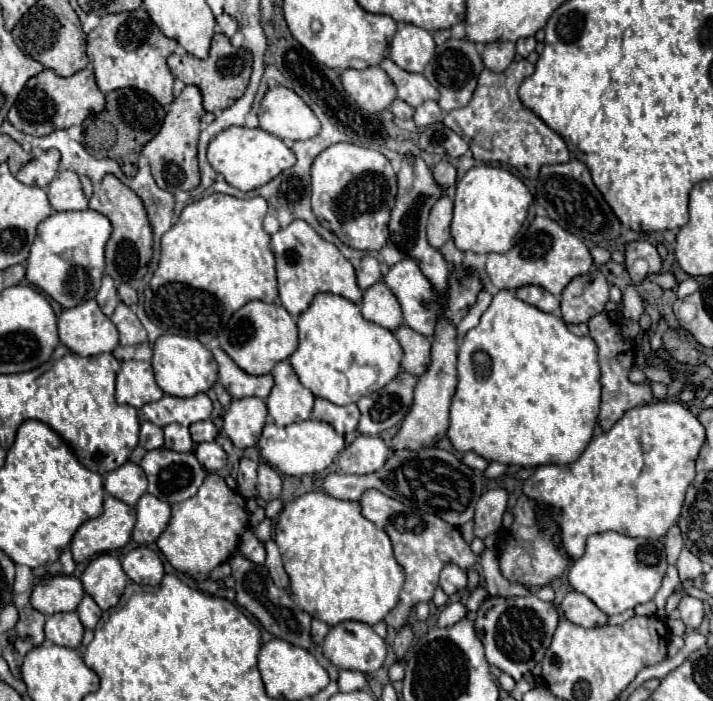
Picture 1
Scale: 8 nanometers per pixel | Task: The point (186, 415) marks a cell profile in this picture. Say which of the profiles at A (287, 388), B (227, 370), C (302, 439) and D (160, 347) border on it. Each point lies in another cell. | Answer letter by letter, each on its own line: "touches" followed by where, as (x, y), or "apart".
A: apart
B: apart
C: apart
D: touches (185, 397)

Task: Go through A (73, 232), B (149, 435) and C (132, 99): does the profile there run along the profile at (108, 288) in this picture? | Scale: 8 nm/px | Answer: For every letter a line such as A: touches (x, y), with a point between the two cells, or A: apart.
A: touches (100, 285)
B: apart
C: apart

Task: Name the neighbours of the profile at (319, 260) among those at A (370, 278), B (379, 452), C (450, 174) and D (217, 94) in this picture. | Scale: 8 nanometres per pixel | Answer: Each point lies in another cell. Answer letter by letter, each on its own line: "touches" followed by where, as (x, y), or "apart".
A: touches (358, 286)
B: apart
C: apart
D: apart

